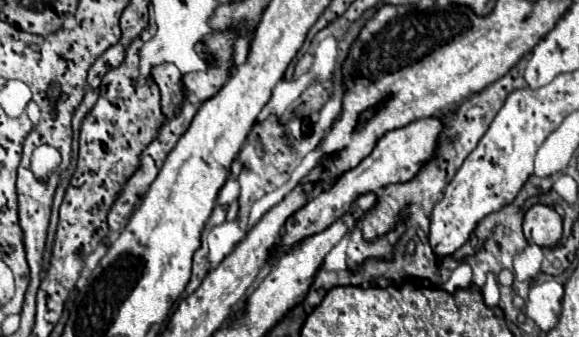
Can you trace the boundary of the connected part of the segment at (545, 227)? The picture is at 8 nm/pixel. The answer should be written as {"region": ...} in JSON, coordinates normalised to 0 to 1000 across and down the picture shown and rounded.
{"region":[[[922,608],[915,626],[908,626],[905,697],[912,721],[957,733],[971,703],[971,650],[953,614]]]}

